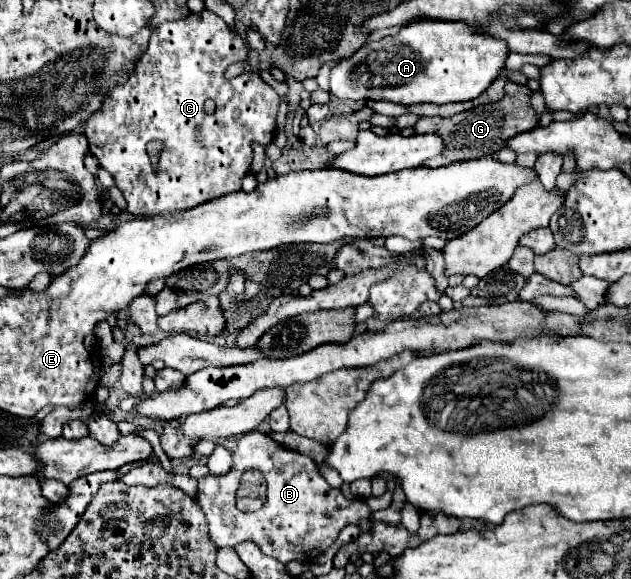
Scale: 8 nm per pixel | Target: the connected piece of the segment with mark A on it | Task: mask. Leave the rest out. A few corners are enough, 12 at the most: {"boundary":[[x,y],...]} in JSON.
{"boundary":[[417,21],[331,71],[337,99],[479,97],[509,55],[463,21]]}

